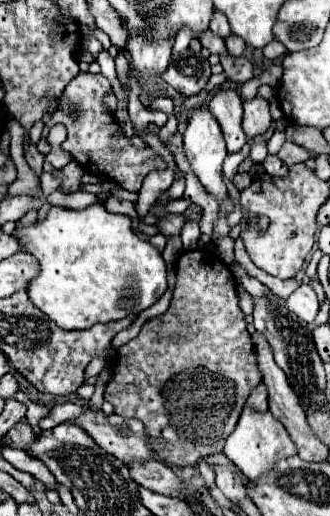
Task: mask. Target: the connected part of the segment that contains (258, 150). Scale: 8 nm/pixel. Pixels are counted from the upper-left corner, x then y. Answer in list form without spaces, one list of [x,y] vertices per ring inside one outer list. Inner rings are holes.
[[[255,140],[255,144],[251,146],[251,154],[249,154],[249,158],[253,160],[253,162],[263,162],[265,160],[265,156],[267,156],[267,140]]]

